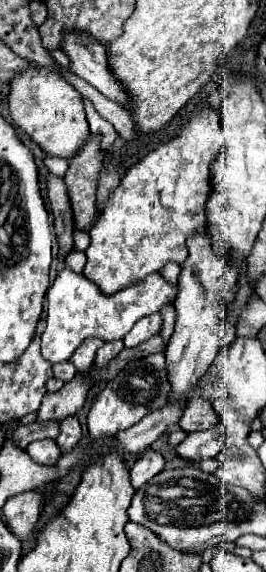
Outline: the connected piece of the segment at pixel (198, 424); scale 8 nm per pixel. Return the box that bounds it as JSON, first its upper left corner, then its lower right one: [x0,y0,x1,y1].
[180,397,218,431]

